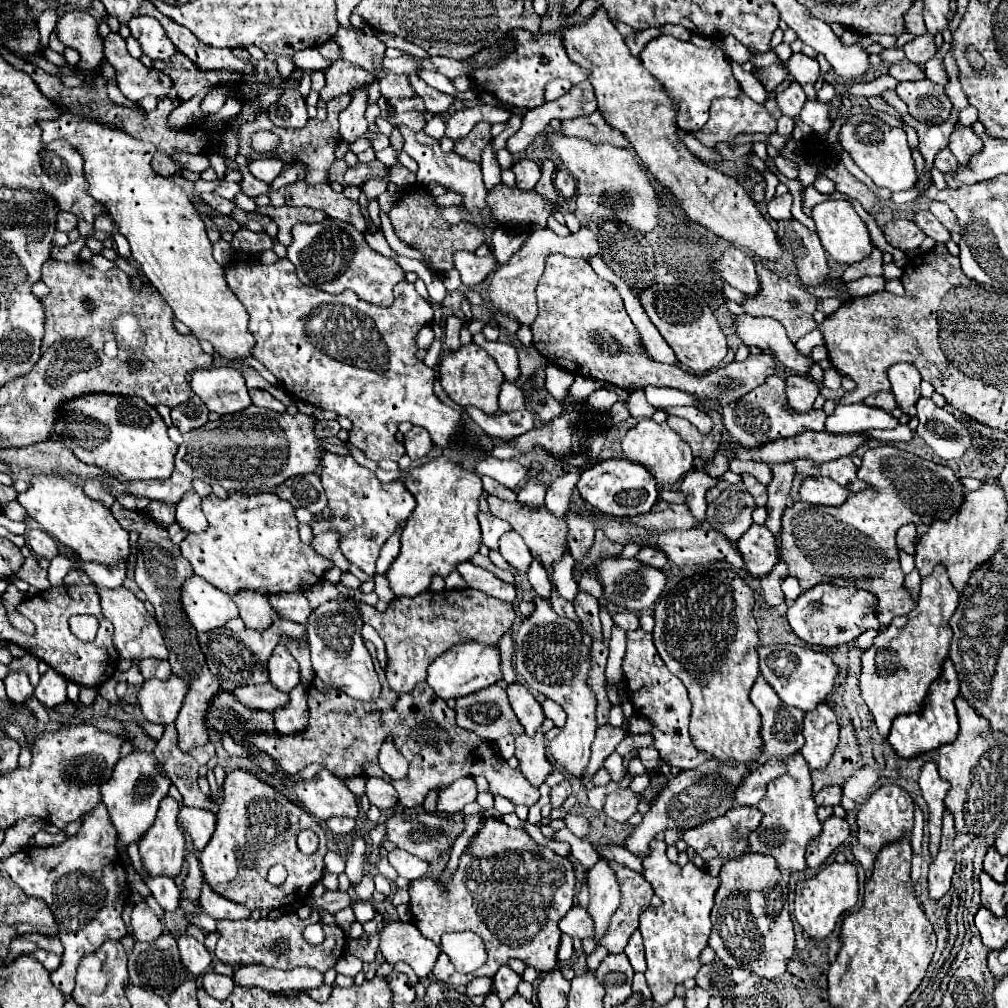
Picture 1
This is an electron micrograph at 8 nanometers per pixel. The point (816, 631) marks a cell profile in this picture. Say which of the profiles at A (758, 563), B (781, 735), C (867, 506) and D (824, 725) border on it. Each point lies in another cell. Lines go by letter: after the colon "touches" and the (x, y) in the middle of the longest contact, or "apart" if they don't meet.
A: apart
B: apart
C: touches (855, 587)
D: apart

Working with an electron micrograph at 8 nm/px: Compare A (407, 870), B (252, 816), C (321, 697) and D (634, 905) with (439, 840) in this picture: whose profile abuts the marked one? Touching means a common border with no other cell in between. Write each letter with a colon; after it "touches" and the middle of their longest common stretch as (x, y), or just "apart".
A: touches (412, 854)
B: apart
C: touches (409, 810)
D: apart

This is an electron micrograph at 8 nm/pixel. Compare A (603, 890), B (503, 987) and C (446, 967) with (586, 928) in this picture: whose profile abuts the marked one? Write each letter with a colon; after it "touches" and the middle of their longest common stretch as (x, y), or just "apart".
A: touches (591, 921)
B: apart
C: touches (562, 919)

